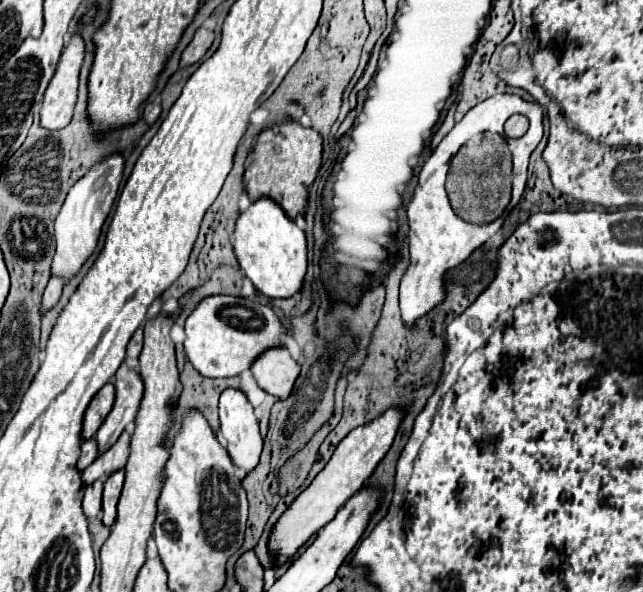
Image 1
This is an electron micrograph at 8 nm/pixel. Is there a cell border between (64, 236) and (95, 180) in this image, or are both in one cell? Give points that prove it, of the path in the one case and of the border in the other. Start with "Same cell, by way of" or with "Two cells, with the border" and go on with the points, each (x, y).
Same cell, by way of (80, 206)

